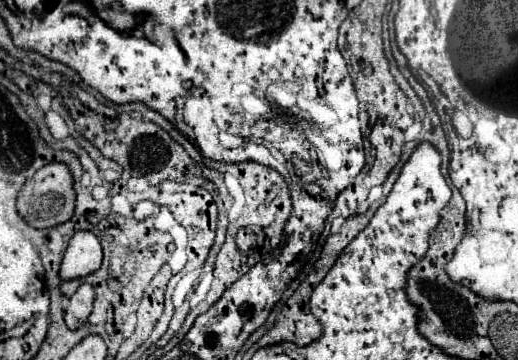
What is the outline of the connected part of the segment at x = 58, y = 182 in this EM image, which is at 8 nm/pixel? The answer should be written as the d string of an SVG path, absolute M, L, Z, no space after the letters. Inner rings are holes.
M51 162L43 168L39 168L21 188L17 196L17 212L23 216L23 220L33 228L53 228L57 224L67 222L73 216L75 208L75 192L73 192L73 176L65 164Z

